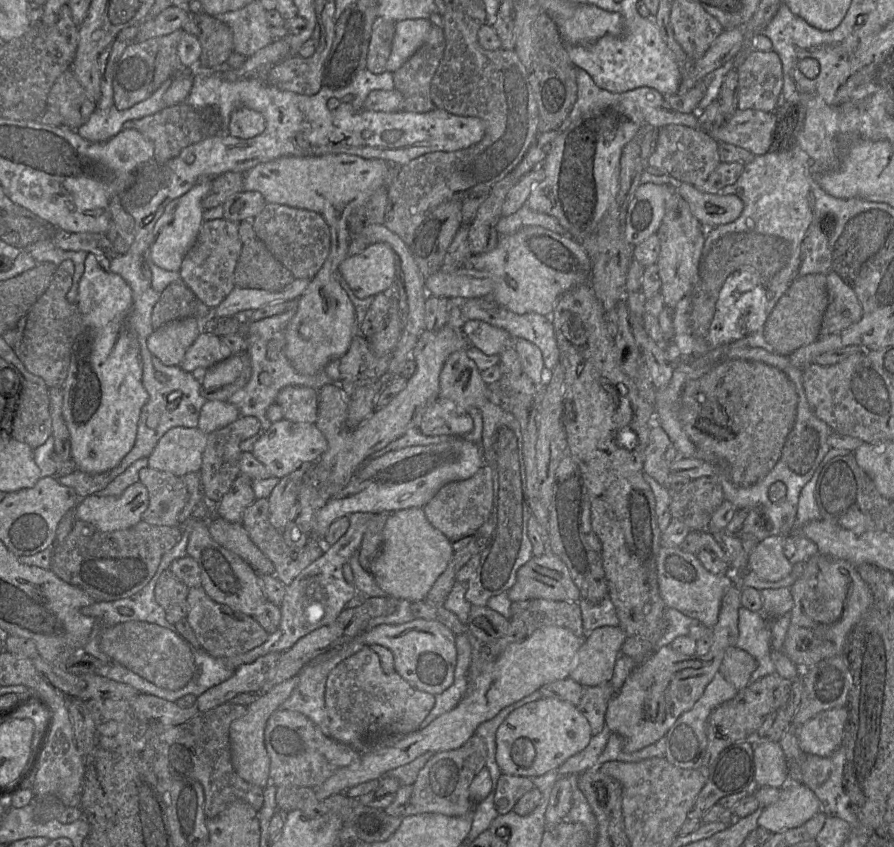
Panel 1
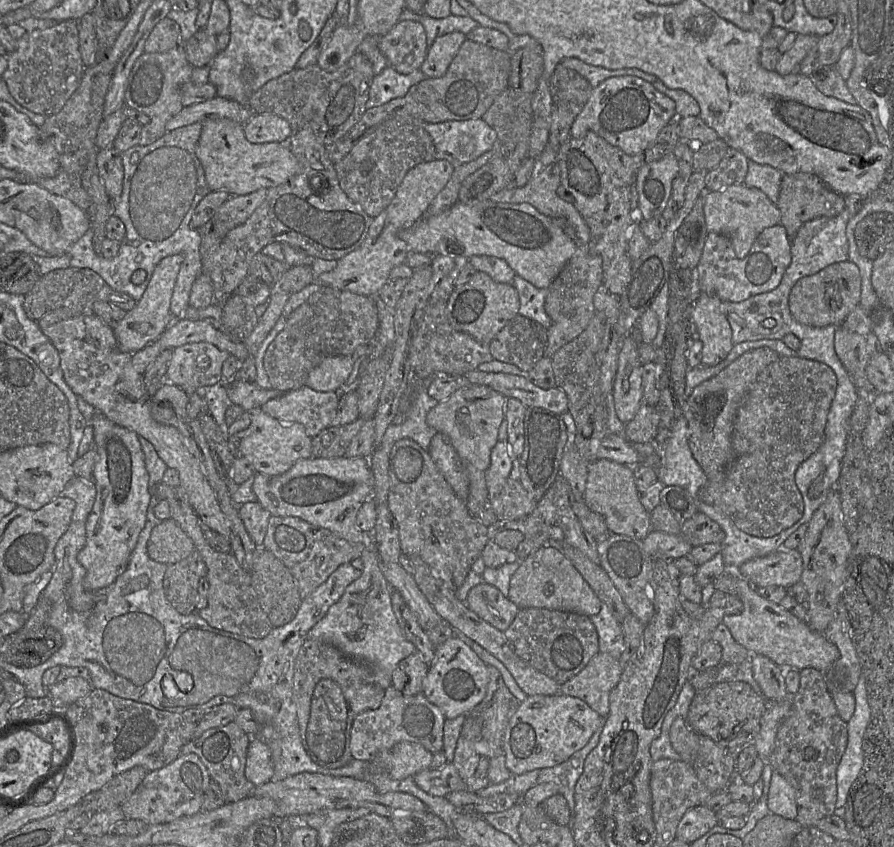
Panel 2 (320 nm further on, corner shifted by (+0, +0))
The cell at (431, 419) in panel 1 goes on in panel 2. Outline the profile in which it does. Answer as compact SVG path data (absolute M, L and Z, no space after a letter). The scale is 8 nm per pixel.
M498 440L491 451L490 466L485 473L489 500L498 496L507 479L511 476L513 465L508 441Z

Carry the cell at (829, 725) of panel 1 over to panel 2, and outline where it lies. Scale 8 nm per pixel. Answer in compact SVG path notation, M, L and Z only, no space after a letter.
M751 654L750 661L754 678L767 699L778 701L790 697L785 684L786 669L760 654Z

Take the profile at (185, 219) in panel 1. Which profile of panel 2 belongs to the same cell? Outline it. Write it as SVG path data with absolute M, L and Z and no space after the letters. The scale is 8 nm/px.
M181 254L163 258L155 267L141 299L113 328L118 348L121 351L134 353L143 349L156 341L172 323L175 317L170 313L170 301L183 259Z

